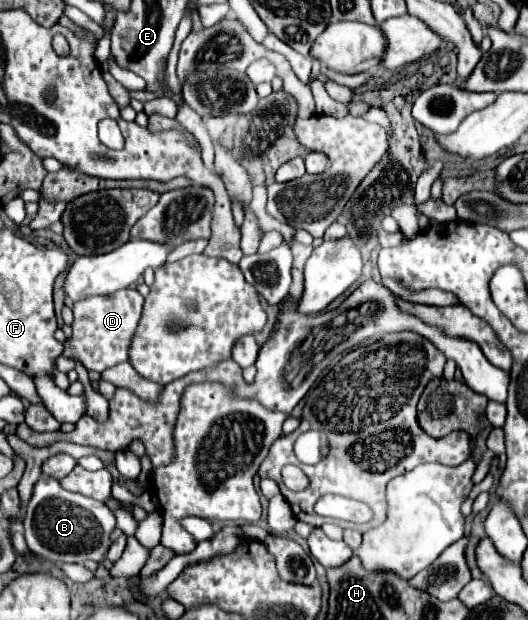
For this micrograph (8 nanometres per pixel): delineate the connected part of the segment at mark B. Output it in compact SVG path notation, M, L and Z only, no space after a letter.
M42 475L34 485L34 493L26 505L22 523L26 529L28 549L34 555L52 563L84 563L86 559L102 563L110 547L110 533L116 519L108 505L92 497L66 491L58 479Z

